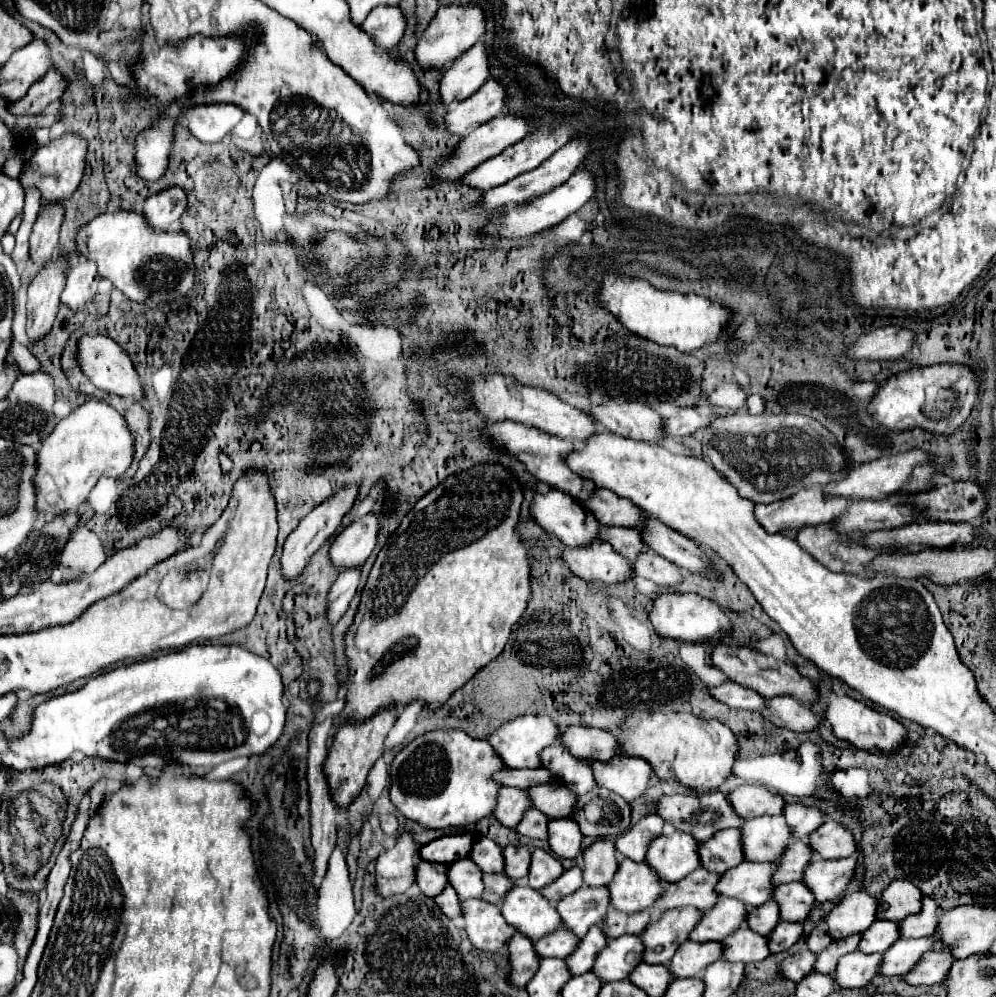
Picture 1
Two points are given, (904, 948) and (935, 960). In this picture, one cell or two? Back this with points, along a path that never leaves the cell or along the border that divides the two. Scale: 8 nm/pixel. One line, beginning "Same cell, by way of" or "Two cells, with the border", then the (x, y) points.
Two cells, with the border (902, 976), (906, 975), (907, 973), (909, 973), (911, 969), (913, 969), (913, 967), (917, 964), (917, 961), (919, 961), (923, 953), (935, 949)

